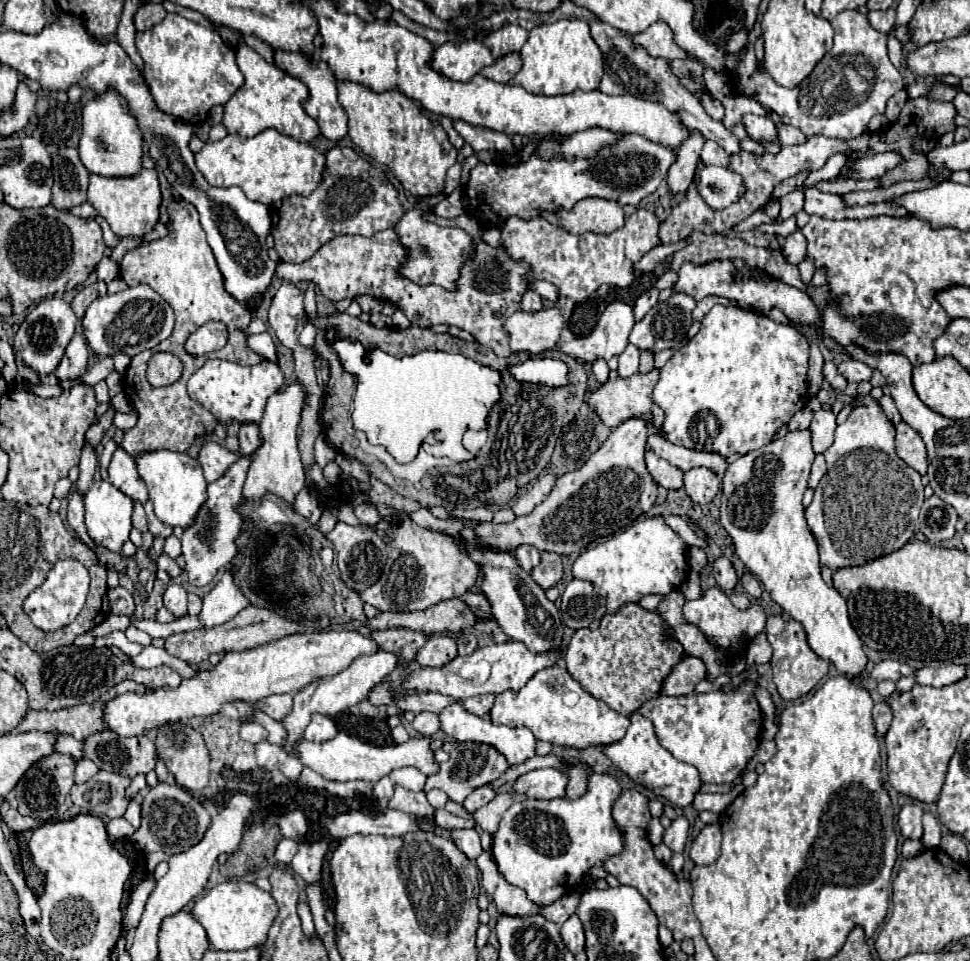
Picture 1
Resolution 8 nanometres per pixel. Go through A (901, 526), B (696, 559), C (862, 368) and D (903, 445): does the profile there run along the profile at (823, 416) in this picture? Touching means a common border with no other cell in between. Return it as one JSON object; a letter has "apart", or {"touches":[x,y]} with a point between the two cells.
{"A":{"touches":[832,441]},"B":"apart","C":"apart","D":"apart"}

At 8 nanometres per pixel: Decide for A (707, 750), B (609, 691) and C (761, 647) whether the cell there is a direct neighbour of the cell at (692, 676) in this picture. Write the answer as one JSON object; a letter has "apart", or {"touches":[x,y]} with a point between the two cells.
{"A":{"touches":[677,696]},"B":{"touches":[668,674]},"C":"apart"}

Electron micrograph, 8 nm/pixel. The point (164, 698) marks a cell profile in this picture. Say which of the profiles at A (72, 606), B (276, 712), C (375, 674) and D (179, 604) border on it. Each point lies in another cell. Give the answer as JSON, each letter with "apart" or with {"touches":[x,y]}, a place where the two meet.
{"A":"apart","B":{"touches":[278,693]},"C":{"touches":[337,672]},"D":"apart"}

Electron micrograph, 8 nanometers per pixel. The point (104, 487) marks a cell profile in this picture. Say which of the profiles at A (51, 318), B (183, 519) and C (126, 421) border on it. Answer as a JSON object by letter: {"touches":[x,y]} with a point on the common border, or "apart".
{"A":"apart","B":"apart","C":"apart"}

